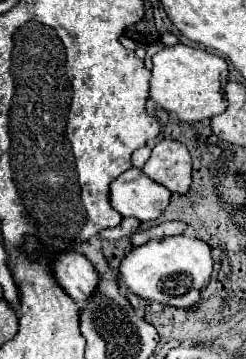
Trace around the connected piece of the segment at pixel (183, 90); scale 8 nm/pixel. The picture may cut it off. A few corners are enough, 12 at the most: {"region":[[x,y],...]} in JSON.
{"region":[[190,45],[152,57],[150,99],[180,121],[224,113],[228,65]]}

